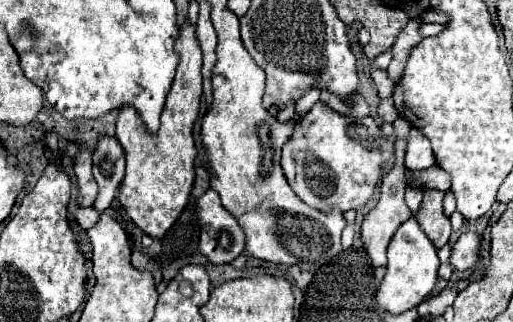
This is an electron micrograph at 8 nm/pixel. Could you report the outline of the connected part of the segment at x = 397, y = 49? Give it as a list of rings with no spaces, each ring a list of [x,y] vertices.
[[[419,17],[411,19],[411,21],[407,23],[407,27],[401,31],[401,35],[397,37],[395,45],[391,47],[393,59],[391,59],[391,65],[387,67],[387,73],[389,73],[389,79],[391,79],[391,81],[397,81],[397,79],[401,77],[411,47],[415,47],[415,45],[421,41],[421,35],[419,35],[419,31],[417,31],[419,25],[421,25],[421,19],[419,19]]]

